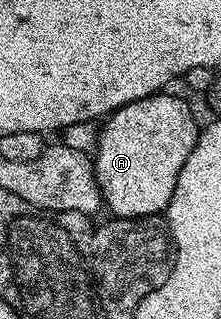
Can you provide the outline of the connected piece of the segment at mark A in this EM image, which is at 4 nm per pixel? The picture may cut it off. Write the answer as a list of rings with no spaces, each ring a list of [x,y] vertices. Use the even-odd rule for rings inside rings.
[[[168,93],[148,95],[145,99],[127,103],[125,107],[112,112],[103,120],[104,128],[98,131],[95,140],[94,166],[98,185],[109,197],[120,195],[121,201],[129,203],[132,209],[163,204],[174,193],[174,185],[178,185],[178,173],[182,173],[182,165],[186,165],[186,157],[190,157],[202,130],[201,124],[196,124],[196,115],[186,100],[164,94]]]

